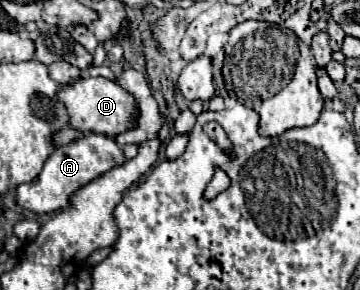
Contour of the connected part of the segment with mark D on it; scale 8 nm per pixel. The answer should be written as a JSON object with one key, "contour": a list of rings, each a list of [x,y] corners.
{"contour":[[[79,77],[73,83],[61,85],[57,91],[57,101],[61,101],[69,115],[69,127],[77,131],[91,131],[115,137],[131,127],[135,117],[135,99],[119,83],[105,77]]]}

